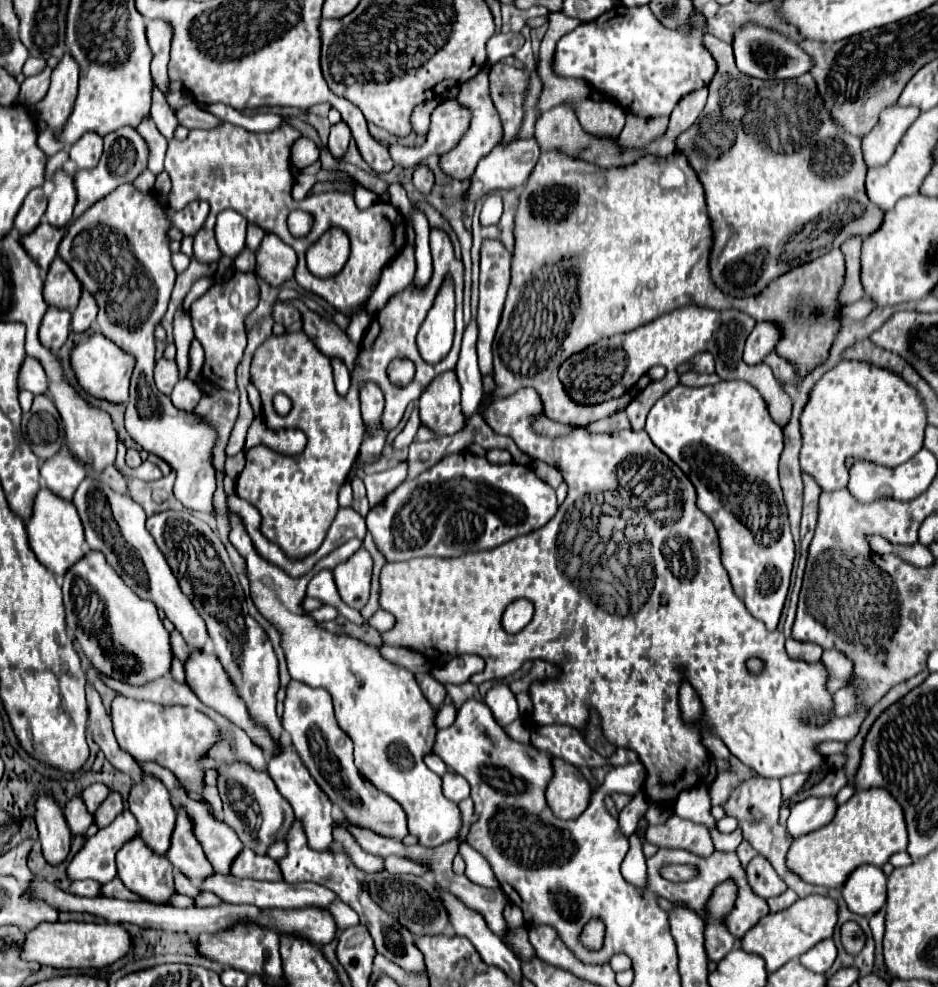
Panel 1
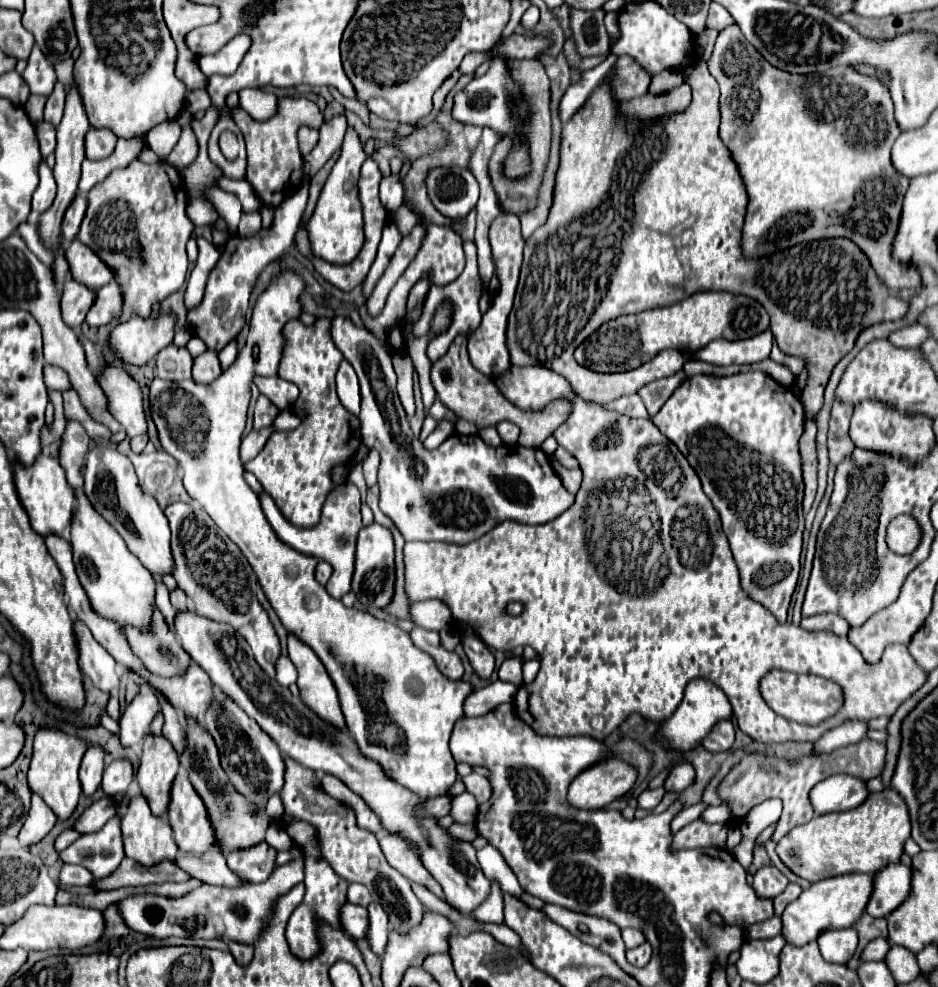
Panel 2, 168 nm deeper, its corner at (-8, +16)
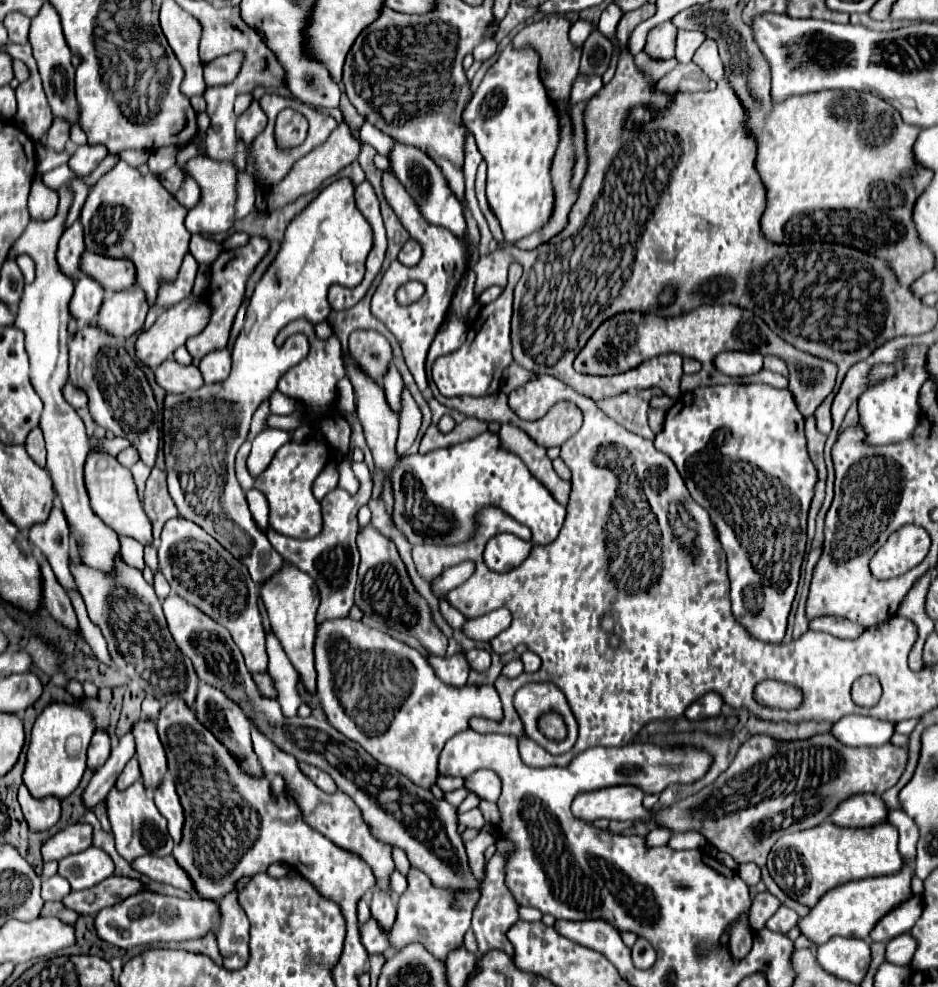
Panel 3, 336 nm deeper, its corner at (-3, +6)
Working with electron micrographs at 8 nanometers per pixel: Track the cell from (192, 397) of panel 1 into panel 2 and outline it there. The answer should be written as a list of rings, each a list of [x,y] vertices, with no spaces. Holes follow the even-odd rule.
[[[205,350],[201,356],[195,358],[193,364],[193,380],[199,384],[211,384],[221,376],[221,362],[217,358],[217,352]]]

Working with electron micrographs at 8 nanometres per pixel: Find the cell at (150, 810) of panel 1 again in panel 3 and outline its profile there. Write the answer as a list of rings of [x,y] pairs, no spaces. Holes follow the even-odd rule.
[[[142,720],[132,726],[132,732],[136,738],[136,758],[140,762],[142,782],[148,790],[156,790],[168,770],[166,752],[158,738],[156,724],[150,720]]]

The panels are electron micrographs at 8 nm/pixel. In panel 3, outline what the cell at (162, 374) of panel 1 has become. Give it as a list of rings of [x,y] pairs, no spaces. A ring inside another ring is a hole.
[[[174,358],[164,360],[154,370],[154,376],[156,376],[156,384],[160,388],[164,388],[168,394],[182,394],[182,392],[198,390],[204,384],[196,366],[192,366],[192,364],[182,366]]]

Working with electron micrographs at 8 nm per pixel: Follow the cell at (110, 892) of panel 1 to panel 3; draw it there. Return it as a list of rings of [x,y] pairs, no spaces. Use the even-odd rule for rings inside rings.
[[[20,786],[18,802],[22,806],[22,814],[28,822],[30,832],[44,832],[50,830],[60,820],[60,800],[58,798],[46,798],[36,800],[30,796],[26,786]]]

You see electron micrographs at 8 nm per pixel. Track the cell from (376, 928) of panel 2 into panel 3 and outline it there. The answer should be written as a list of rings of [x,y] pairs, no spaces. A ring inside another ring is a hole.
[[[376,888],[370,910],[372,910],[372,918],[378,922],[378,926],[382,926],[382,930],[392,928],[394,918],[396,918],[396,904],[394,904],[390,892],[382,892]]]

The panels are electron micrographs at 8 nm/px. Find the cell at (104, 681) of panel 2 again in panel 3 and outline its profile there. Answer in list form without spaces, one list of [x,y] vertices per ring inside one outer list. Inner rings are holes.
[[[42,560],[42,576],[44,576],[44,582],[46,582],[44,606],[56,618],[56,622],[60,622],[70,632],[78,632],[80,628],[78,628],[78,620],[76,620],[72,602],[70,602],[66,590],[62,590],[58,580],[54,578],[54,572],[50,570],[50,564],[46,560]]]

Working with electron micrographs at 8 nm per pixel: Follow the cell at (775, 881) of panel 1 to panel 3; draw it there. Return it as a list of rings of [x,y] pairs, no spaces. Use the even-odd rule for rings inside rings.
[[[768,890],[766,892],[758,892],[754,896],[754,900],[752,900],[750,914],[748,914],[748,922],[750,922],[752,930],[756,930],[756,932],[762,930],[766,920],[778,910],[778,906],[780,906],[780,900],[774,894],[770,894]]]

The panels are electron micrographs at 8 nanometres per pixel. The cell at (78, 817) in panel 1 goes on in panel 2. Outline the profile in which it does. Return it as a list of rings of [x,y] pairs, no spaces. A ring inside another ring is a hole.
[[[95,744],[85,752],[81,760],[81,768],[79,768],[79,780],[83,786],[83,794],[91,796],[99,788],[103,768],[105,768],[105,750],[103,746]]]

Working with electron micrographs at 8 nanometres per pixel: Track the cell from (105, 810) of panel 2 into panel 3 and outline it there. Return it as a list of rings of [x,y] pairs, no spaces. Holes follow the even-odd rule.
[[[76,822],[62,832],[54,834],[44,846],[42,846],[42,858],[46,860],[62,860],[70,854],[82,852],[92,846],[92,826]]]

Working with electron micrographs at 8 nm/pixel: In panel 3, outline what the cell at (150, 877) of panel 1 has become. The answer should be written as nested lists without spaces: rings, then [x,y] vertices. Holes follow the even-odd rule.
[[[134,782],[124,792],[112,788],[108,794],[108,816],[112,824],[112,834],[116,838],[116,850],[126,862],[134,862],[144,854],[160,856],[160,858],[172,854],[174,842],[170,842],[170,834],[166,834],[166,820],[154,806],[152,796],[146,794],[142,782]]]

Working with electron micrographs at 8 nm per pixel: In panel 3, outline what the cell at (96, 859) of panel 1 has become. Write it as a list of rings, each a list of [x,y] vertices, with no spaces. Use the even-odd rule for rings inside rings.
[[[90,846],[84,852],[62,858],[58,862],[58,874],[70,882],[72,890],[86,890],[112,876],[114,862],[102,848]]]

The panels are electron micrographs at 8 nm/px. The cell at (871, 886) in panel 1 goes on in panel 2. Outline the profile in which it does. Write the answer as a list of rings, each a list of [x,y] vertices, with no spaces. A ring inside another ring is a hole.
[[[891,864],[891,866],[883,868],[875,876],[875,890],[869,900],[867,914],[871,914],[873,918],[889,916],[893,912],[893,908],[899,908],[899,904],[903,904],[903,900],[907,900],[907,892],[911,892],[911,868],[907,868],[903,864]]]

